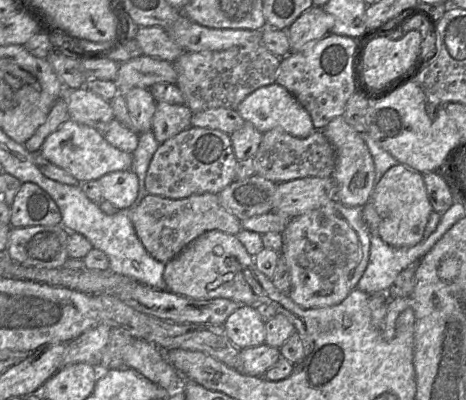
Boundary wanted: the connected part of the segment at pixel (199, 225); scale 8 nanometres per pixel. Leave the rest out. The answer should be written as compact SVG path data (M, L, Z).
M202 193L183 199L148 194L129 212L135 232L147 252L166 264L202 234L217 230L237 235L243 228L239 219L220 204L218 194Z

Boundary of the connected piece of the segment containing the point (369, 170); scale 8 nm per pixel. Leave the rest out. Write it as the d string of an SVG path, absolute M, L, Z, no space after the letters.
M343 116L331 120L322 132L336 152L336 167L333 173L336 199L346 206L362 209L370 201L375 187L375 164L368 146L360 133L354 130Z

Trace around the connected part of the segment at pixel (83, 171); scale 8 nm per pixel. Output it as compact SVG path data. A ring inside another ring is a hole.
M71 119L45 139L41 152L48 161L76 178L79 185L87 181L98 180L111 172L129 170L133 162L132 154L109 144L101 131Z

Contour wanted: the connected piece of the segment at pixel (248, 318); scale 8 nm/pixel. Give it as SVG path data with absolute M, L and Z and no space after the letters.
M240 305L223 328L230 342L240 350L265 343L265 323L255 306Z

